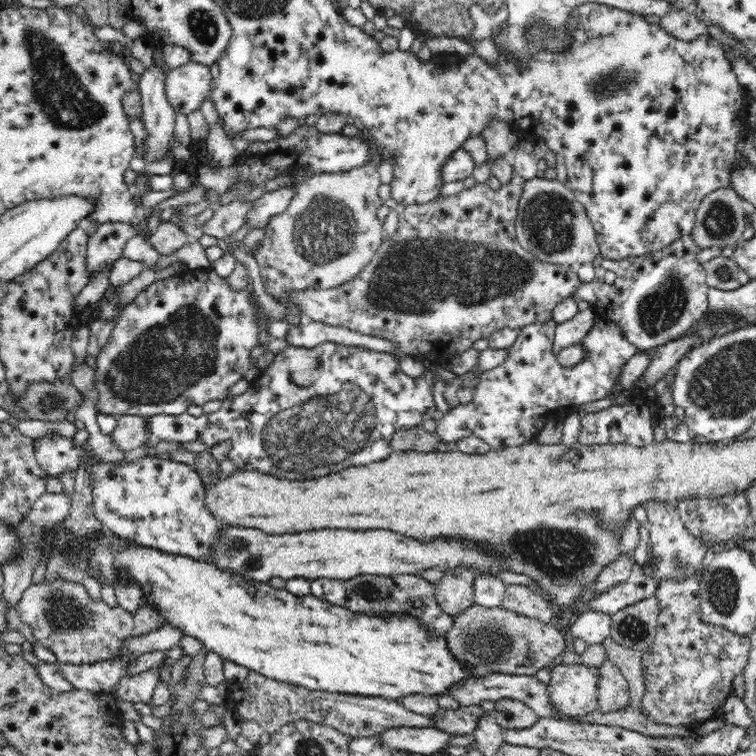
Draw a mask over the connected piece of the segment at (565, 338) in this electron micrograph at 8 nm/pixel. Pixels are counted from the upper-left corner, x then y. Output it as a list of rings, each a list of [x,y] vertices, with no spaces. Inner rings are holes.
[[[589,309],[579,311],[576,316],[570,320],[556,326],[554,346],[552,353],[558,357],[558,354],[568,346],[579,344],[584,341],[586,334],[596,326],[596,321],[600,319],[596,311]]]

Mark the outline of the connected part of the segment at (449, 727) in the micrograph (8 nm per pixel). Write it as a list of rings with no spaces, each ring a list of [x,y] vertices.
[[[480,704],[467,707],[460,705],[455,711],[447,709],[444,711],[440,708],[438,712],[431,715],[431,719],[437,729],[444,730],[452,736],[462,736],[472,734],[476,730],[479,718],[494,714],[495,711],[484,711]]]

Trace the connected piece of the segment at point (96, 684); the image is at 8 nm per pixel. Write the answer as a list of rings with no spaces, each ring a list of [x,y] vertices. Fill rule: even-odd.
[[[122,657],[103,660],[94,664],[68,664],[57,662],[60,674],[74,689],[92,691],[95,693],[112,693],[118,680],[125,675],[125,664]]]

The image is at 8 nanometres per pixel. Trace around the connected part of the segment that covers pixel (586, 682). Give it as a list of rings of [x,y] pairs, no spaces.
[[[558,661],[549,669],[551,679],[547,691],[557,712],[565,716],[584,716],[597,711],[597,668],[582,663],[565,665]]]

